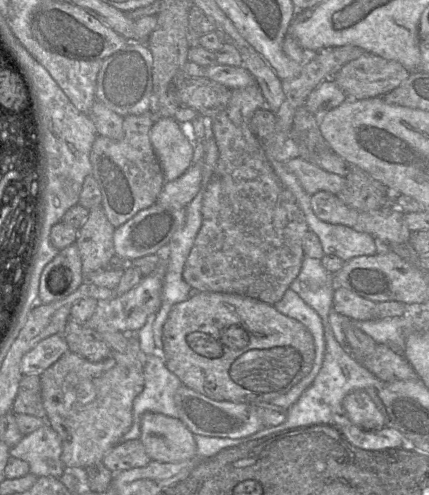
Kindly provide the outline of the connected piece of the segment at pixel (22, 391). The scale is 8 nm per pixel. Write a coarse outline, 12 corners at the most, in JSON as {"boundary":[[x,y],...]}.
{"boundary":[[23,376],[12,412],[47,418],[41,377]]}

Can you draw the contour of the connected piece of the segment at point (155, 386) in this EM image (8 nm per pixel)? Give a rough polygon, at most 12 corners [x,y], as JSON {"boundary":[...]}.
{"boundary":[[146,355],[144,388],[121,442],[139,439],[146,412],[179,418],[182,381],[161,355]]}

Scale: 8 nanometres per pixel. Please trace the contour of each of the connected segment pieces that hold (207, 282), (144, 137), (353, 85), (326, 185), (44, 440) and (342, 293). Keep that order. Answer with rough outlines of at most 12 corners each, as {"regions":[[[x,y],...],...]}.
{"regions":[[[236,88],[183,278],[274,305],[309,227]],[[155,117],[97,135],[91,174],[114,228],[155,204],[166,182]],[[370,52],[332,77],[348,100],[382,97],[411,72]],[[301,157],[285,167],[311,196],[337,195],[345,177]],[[48,424],[22,437],[10,457],[37,477],[65,471],[62,441]],[[346,288],[333,294],[333,310],[352,321],[375,319],[376,302]]]}

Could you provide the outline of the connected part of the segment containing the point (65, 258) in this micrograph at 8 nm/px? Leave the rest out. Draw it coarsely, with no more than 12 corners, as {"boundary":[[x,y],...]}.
{"boundary":[[72,244],[43,269],[38,303],[72,294],[84,282]]}

